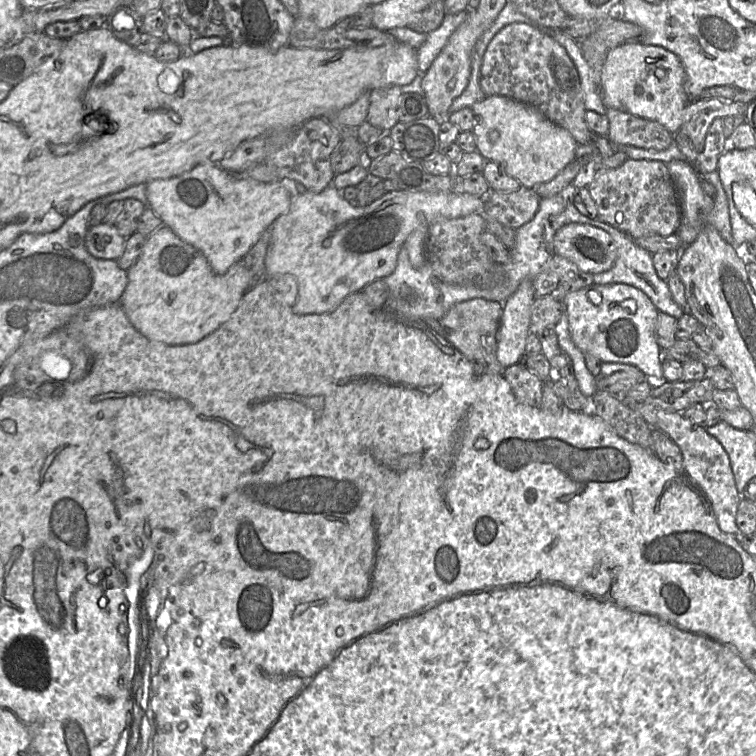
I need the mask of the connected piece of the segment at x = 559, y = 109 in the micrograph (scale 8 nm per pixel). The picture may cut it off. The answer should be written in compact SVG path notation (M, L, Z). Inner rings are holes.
M529 24L503 27L482 56L480 88L485 97L500 95L537 108L553 123L569 131L578 145L594 140L585 122L584 93L578 70L566 50L550 36Z

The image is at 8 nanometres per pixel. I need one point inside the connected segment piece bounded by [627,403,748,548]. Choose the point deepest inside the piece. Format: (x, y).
(705, 461)

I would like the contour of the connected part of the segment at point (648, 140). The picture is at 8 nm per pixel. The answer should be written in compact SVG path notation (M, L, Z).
M607 108L608 139L616 146L634 146L649 150L667 149L673 135L660 123L614 108Z

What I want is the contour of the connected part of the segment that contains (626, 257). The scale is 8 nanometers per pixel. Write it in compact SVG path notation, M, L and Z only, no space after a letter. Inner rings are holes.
M598 219L591 220L591 223L595 224L595 227L606 231L611 236L618 253L613 267L607 271L594 274L593 282L601 285L623 283L633 286L644 292L659 312L679 319L685 311L673 300L667 282L657 275L653 266L652 254L637 245L635 240L625 232Z

